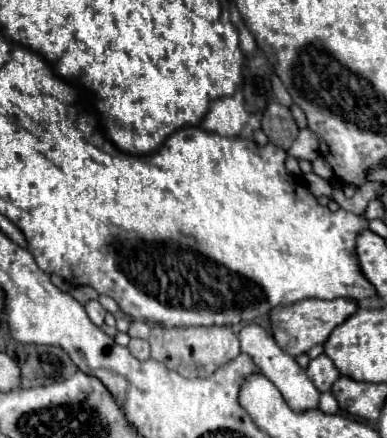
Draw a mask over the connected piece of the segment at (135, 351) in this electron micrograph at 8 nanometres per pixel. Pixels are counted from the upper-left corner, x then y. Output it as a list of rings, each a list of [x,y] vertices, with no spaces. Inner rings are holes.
[[[130,339],[128,351],[130,351],[136,359],[140,359],[140,361],[150,359],[150,345],[148,345],[146,339]]]

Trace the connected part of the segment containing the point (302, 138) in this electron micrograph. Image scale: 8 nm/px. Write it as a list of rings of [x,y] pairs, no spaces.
[[[300,129],[296,141],[288,149],[288,155],[292,155],[298,161],[300,159],[314,161],[318,157],[318,137],[310,129]]]

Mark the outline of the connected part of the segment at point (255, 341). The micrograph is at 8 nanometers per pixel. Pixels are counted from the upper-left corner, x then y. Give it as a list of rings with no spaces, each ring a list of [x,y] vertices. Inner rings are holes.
[[[250,323],[246,327],[240,329],[238,333],[240,337],[240,347],[242,347],[242,353],[250,355],[254,365],[262,371],[262,375],[266,375],[278,389],[280,393],[284,395],[286,403],[294,409],[294,411],[308,411],[308,409],[316,409],[318,407],[318,399],[320,399],[320,391],[314,387],[314,383],[308,379],[306,371],[296,363],[296,359],[288,353],[284,353],[276,339],[272,337],[272,333],[268,333],[264,327],[256,325],[256,323]]]

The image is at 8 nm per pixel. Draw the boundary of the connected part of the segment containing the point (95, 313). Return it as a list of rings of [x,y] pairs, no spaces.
[[[88,301],[86,305],[84,305],[84,309],[86,309],[86,313],[88,313],[88,317],[90,317],[90,321],[94,323],[94,325],[102,325],[104,323],[104,315],[106,315],[106,309],[98,303],[98,301]]]

